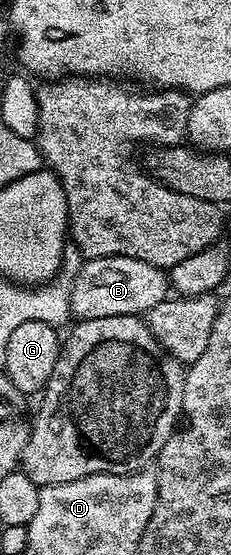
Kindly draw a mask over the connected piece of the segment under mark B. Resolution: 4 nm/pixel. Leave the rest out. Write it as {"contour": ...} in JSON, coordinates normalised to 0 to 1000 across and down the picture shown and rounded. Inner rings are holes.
{"contour":[[[385,463],[329,486],[294,523],[312,571],[329,578],[459,575],[476,568],[632,568],[649,553],[723,542],[736,508],[723,490],[680,477],[576,463]]]}

